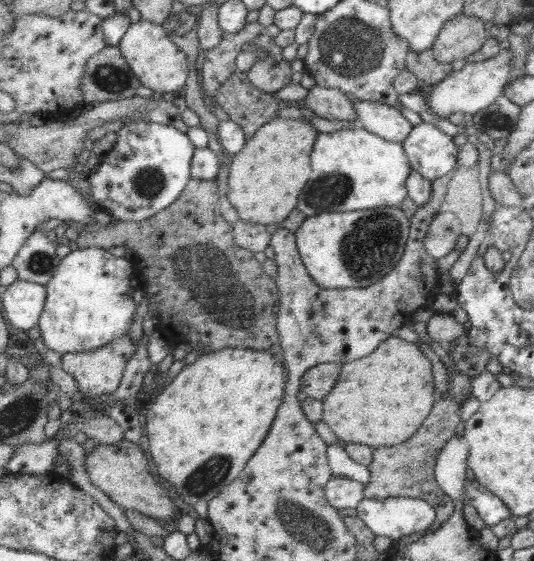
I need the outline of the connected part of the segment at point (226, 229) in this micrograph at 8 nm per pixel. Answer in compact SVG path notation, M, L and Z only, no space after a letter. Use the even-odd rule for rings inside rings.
M193 178L190 181L189 187L185 190L185 194L173 204L172 207L167 208L165 211L159 212L152 219L146 221L119 221L119 223L110 223L109 225L94 222L89 225L85 225L80 230L80 235L74 247L84 248L105 248L110 250L114 246L129 247L137 253L137 260L134 262L138 264L138 272L148 278L147 286L152 290L154 296L158 298L152 298L152 310L156 313L156 308L160 308L160 304L164 308L164 314L158 314L161 319L160 329L164 331L165 337L170 339L175 345L178 342L182 342L186 345L192 346L196 352L210 353L220 351L226 348L246 348L256 351L266 350L266 352L277 353L280 355L281 350L281 338L277 330L277 316L276 312L273 312L273 307L276 306L276 300L278 300L278 287L276 287L275 280L270 278L264 273L263 266L260 266L259 262L254 262L253 256L250 256L250 250L242 248L236 241L236 228L234 223L230 223L230 216L226 216L226 208L222 208L222 188L218 188L218 182L214 180L202 180Z

